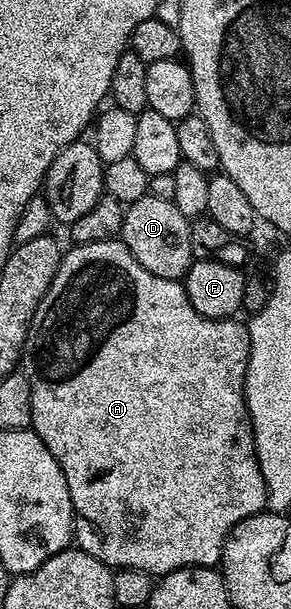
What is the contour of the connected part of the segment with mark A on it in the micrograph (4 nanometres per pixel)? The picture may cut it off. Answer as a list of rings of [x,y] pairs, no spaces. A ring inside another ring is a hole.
[[[121,240],[84,242],[70,248],[72,250],[64,253],[57,276],[53,276],[53,284],[49,284],[33,316],[23,349],[21,370],[26,374],[31,389],[30,429],[43,441],[45,448],[53,452],[69,488],[72,511],[78,517],[80,514],[95,529],[83,530],[80,534],[78,531],[78,549],[89,552],[89,556],[101,560],[106,566],[141,570],[150,576],[162,576],[183,566],[218,567],[223,546],[234,526],[268,509],[267,485],[255,455],[255,433],[251,430],[247,397],[243,391],[251,347],[246,325],[235,318],[201,316],[201,312],[189,304],[182,281],[145,272],[145,268],[133,260],[129,248]]]

